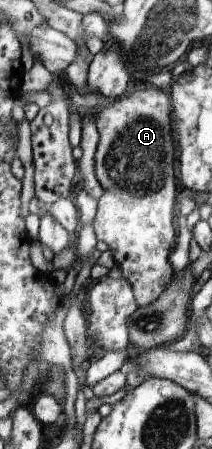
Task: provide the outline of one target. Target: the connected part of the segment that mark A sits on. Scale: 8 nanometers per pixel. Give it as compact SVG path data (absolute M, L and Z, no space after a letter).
M149 87L143 91L135 91L130 97L103 104L94 113L100 136L94 158L95 176L103 189L93 223L95 235L98 241L105 242L111 250L116 265L123 272L123 278L131 285L138 307L156 301L172 281L175 273L169 261L169 255L177 244L173 229L177 197L177 141L171 103L168 90Z

